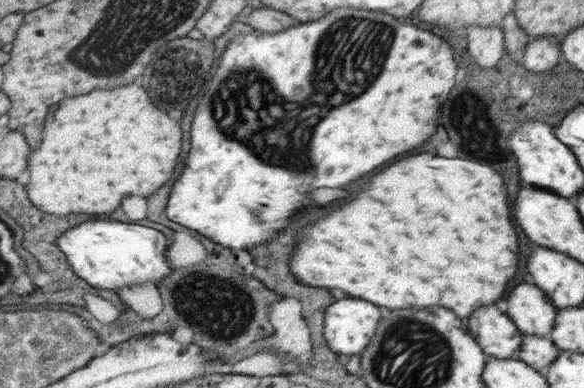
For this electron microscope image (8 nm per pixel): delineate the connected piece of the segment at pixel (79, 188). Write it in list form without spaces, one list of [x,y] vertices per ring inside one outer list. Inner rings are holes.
[[[121,86],[115,90],[95,90],[79,98],[68,98],[47,117],[45,146],[35,148],[30,158],[30,183],[27,185],[32,201],[41,210],[57,216],[69,214],[113,214],[129,196],[153,196],[169,184],[181,164],[183,128],[171,120],[167,112],[157,108],[149,92],[139,86]]]

